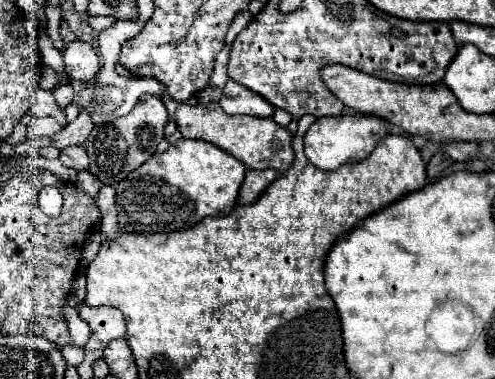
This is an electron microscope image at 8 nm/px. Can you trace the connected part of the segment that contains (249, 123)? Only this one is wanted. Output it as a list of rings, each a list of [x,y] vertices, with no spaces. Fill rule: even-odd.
[[[181,103],[175,111],[177,131],[189,139],[203,139],[209,141],[223,151],[235,155],[243,165],[249,169],[259,169],[261,161],[269,161],[269,167],[283,173],[291,167],[293,149],[291,149],[291,135],[285,127],[277,125],[271,117],[247,117],[247,115],[227,115],[219,103]]]

